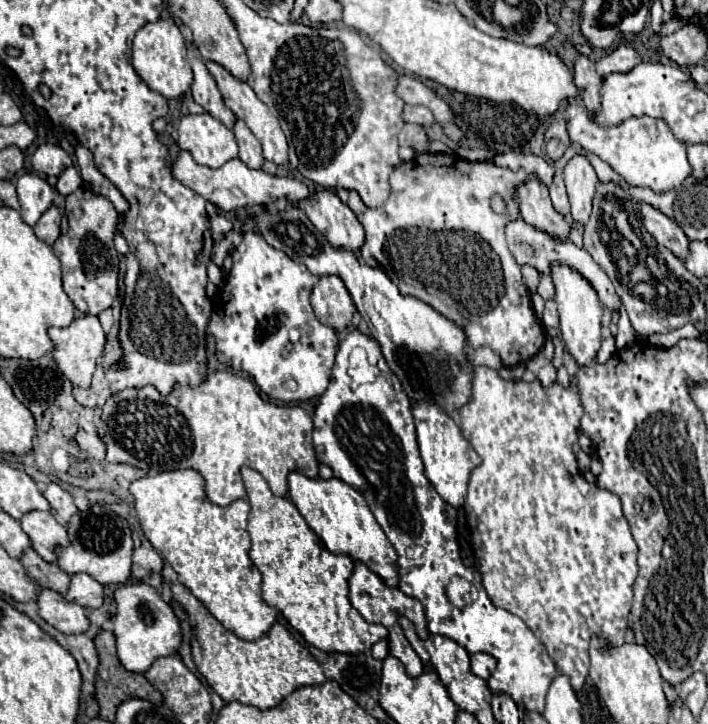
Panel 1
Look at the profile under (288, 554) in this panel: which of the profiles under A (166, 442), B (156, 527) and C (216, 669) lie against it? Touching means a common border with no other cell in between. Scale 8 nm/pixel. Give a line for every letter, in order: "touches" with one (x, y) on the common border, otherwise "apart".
A: touches (262, 476)
B: touches (253, 562)
C: touches (290, 627)

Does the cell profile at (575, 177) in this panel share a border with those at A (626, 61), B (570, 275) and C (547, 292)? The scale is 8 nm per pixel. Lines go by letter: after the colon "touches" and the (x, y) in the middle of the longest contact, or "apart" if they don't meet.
A: apart
B: apart
C: apart

